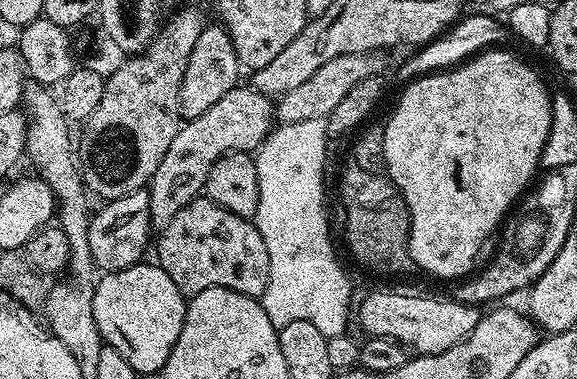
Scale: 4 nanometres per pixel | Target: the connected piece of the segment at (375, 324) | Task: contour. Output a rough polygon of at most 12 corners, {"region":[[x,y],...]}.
{"region":[[371,291],[357,303],[368,336],[415,355],[463,343],[478,306],[454,297]]}

